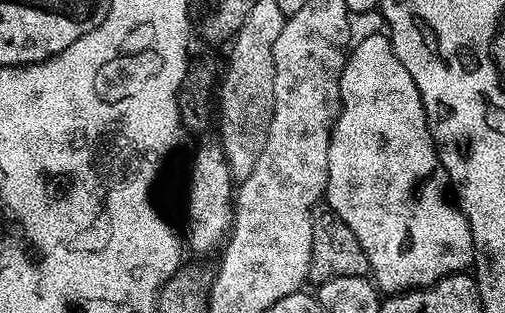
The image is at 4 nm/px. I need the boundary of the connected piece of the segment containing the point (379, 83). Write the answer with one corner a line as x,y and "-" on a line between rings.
385,32
374,34
364,42
352,45
348,49
343,74
341,75
341,111
337,113
337,122
333,125
331,142
327,150
327,186
323,197
324,203
329,203
328,211
337,216
359,238
359,246
363,246
363,254
367,254
371,279
378,289
385,294
407,292
414,288
427,288
445,276
455,272
465,272
473,263
473,239
471,226
452,199
445,197
447,192
447,177
441,159
437,156
437,146
433,143
433,135
427,122
427,114
423,106
423,98
419,94
419,86
415,86
415,78
407,74
407,66
395,58
393,44

